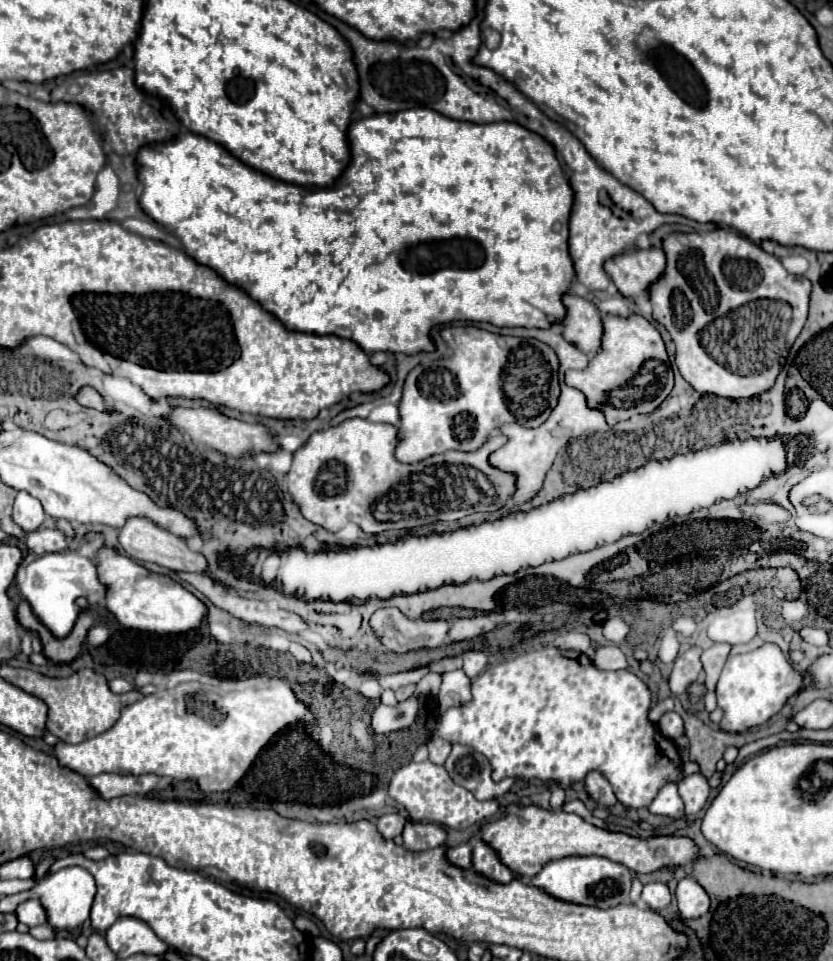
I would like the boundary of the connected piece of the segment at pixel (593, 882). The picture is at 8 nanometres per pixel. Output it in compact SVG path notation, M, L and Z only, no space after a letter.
M562 857L556 861L548 861L540 873L536 873L528 885L542 889L550 897L566 903L576 903L576 905L592 905L600 909L610 909L622 903L628 903L628 893L630 893L630 871L628 867L614 863L606 857Z

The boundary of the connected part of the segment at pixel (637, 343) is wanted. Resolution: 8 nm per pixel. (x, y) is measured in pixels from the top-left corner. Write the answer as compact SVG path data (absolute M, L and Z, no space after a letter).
M630 313L628 317L602 315L602 327L604 327L604 333L602 333L602 343L600 343L598 353L588 361L586 369L566 371L564 383L582 391L586 395L588 407L598 407L604 413L608 425L616 425L620 419L624 419L624 411L606 405L604 403L606 393L610 389L622 387L628 379L632 379L640 371L642 363L648 359L658 359L668 367L668 355L666 355L666 347L660 333L644 317L636 313Z

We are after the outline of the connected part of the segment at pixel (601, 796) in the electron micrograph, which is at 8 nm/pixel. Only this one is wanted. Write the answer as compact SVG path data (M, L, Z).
M592 771L586 775L584 779L586 783L586 793L592 801L596 801L602 807L614 807L616 805L616 797L612 793L612 785L604 779L604 775Z

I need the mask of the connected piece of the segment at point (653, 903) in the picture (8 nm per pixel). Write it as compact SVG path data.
M648 883L642 889L642 901L650 909L660 911L660 909L664 909L672 901L672 895L670 895L670 891L668 891L668 887L664 883Z

